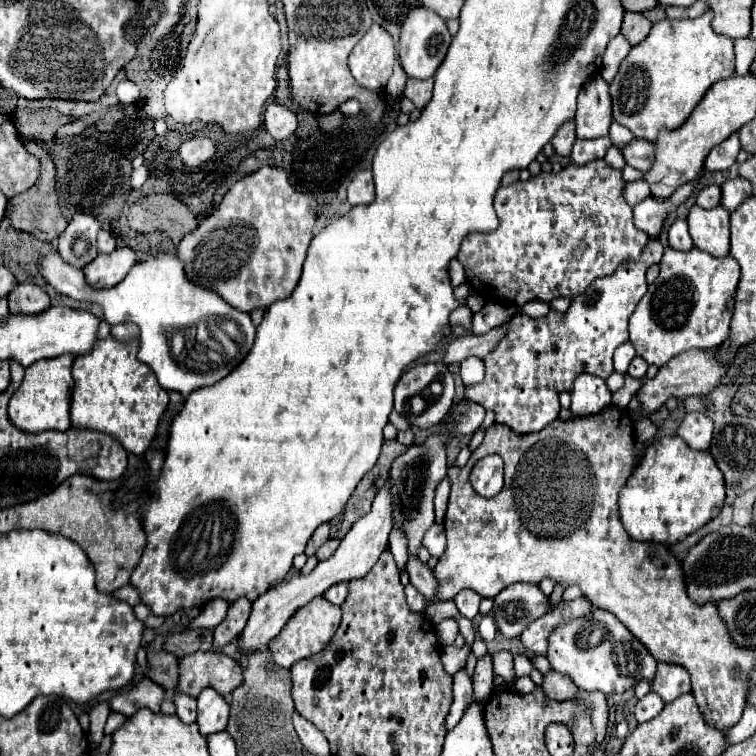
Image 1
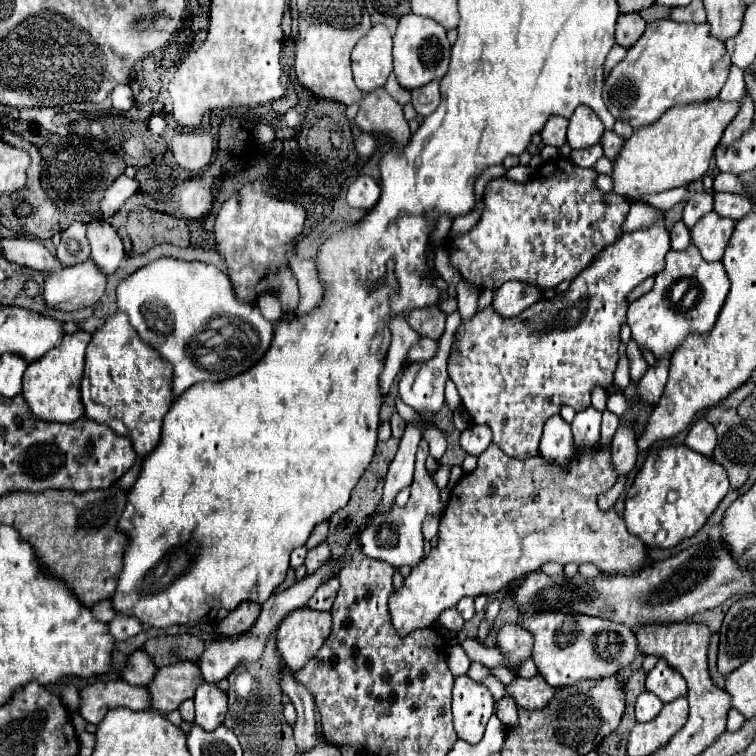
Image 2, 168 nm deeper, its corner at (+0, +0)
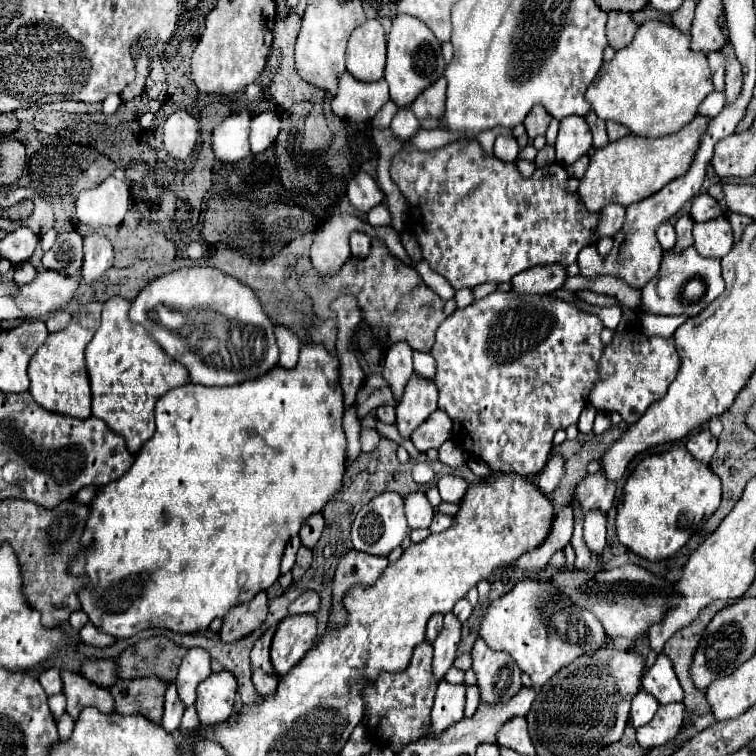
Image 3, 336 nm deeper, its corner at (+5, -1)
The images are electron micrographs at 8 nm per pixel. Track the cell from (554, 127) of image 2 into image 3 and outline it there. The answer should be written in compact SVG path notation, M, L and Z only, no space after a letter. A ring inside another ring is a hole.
M537 107L537 109L533 109L533 113L529 113L529 117L525 119L523 125L527 129L527 135L531 139L535 139L539 135L545 135L545 131L547 131L547 127L549 127L551 121L553 121L553 117L545 109Z

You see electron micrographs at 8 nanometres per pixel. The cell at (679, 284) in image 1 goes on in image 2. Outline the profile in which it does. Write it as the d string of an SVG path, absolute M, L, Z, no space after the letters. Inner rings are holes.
M690 244L686 250L670 250L666 254L666 268L656 276L652 290L628 306L628 326L632 338L658 356L672 356L674 350L690 332L708 334L718 318L718 312L728 296L730 280L720 262L706 262L698 248Z

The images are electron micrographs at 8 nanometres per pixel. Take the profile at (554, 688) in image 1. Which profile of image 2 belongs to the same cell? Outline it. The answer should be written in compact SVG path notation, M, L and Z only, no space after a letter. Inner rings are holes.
M536 674L534 678L518 676L512 684L506 686L504 696L512 698L516 702L516 708L538 710L550 702L550 698L554 696L554 688L548 686L540 674Z

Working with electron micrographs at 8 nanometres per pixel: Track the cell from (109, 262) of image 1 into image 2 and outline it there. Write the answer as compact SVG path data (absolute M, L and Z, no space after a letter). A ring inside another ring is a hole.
M92 260L64 268L44 280L44 302L54 310L76 312L92 306L104 294L106 276Z

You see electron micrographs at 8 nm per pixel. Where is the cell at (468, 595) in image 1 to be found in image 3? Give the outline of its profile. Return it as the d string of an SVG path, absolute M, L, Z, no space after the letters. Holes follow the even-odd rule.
M467 599L457 601L457 605L453 607L453 613L455 613L455 617L457 617L459 621L467 621L467 617L471 615L471 611L473 611L473 607L471 607L471 603L469 603Z

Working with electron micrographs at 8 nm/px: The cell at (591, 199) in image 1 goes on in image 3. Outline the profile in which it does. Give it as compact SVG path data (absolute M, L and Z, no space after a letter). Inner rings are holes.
M477 141L465 145L463 151L461 145L451 143L435 151L417 151L409 143L409 149L393 159L393 179L409 201L409 227L413 227L413 233L417 235L423 259L435 273L443 275L453 289L465 289L489 281L509 283L513 275L537 265L559 263L569 267L575 263L579 251L595 239L597 221L601 221L601 213L579 221L579 215L585 209L579 195L567 191L569 173L561 163L555 161L537 169L531 179L523 179L515 163L485 157Z

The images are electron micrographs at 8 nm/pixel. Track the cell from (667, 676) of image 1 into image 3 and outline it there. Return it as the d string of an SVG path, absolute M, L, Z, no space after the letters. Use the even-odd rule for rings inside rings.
M663 653L657 657L655 665L643 677L643 689L651 693L659 703L683 701L683 689L677 681L671 659Z

